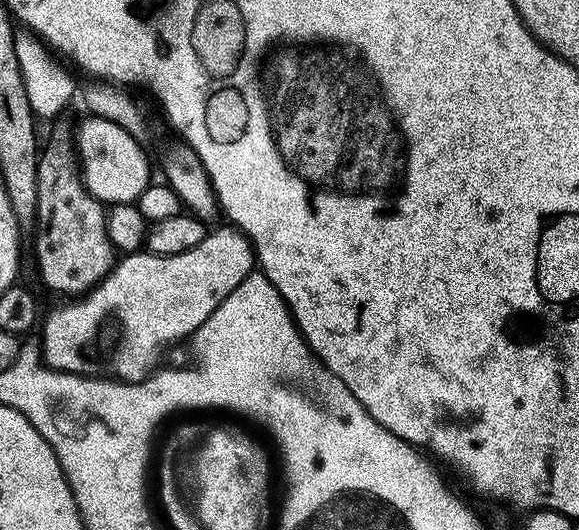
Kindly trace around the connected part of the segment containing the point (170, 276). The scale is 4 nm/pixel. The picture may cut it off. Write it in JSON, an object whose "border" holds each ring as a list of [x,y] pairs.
{"border":[[[231,225],[223,226],[218,228],[217,231],[209,230],[204,239],[198,241],[198,245],[194,245],[194,249],[186,249],[186,253],[178,253],[174,257],[162,257],[161,255],[147,253],[125,254],[113,267],[112,272],[97,287],[93,287],[85,295],[73,298],[71,301],[64,301],[61,307],[54,308],[49,315],[47,312],[42,319],[42,327],[44,323],[44,339],[42,338],[43,362],[56,371],[69,371],[75,375],[104,376],[121,381],[139,381],[145,378],[159,364],[156,362],[159,361],[160,354],[167,349],[168,343],[174,342],[175,339],[185,338],[184,340],[187,340],[195,335],[196,330],[206,321],[206,317],[210,317],[210,313],[214,313],[214,309],[218,309],[218,305],[222,305],[222,301],[226,301],[226,297],[230,297],[230,293],[234,293],[234,289],[238,289],[238,285],[242,285],[242,281],[246,276],[253,274],[257,261],[256,253],[252,249],[252,242],[241,231],[237,231],[235,227]]]}

